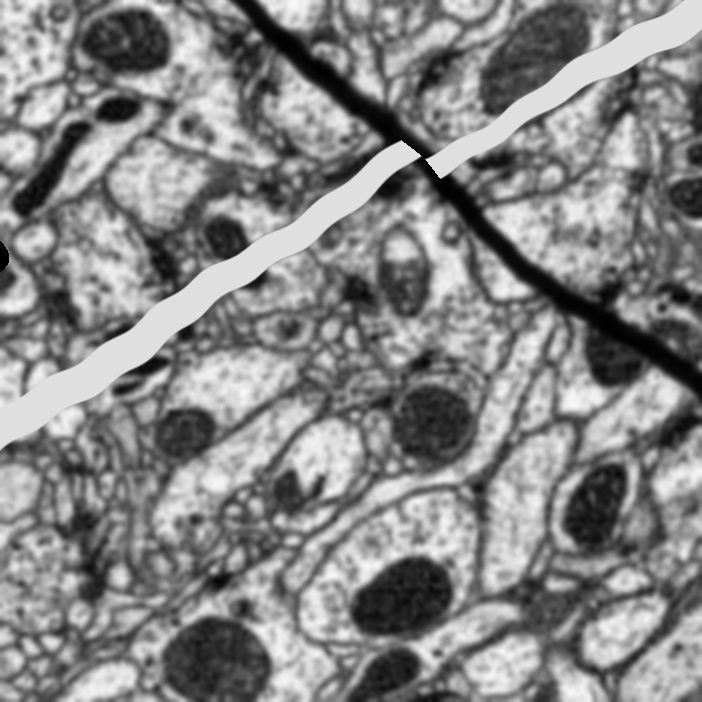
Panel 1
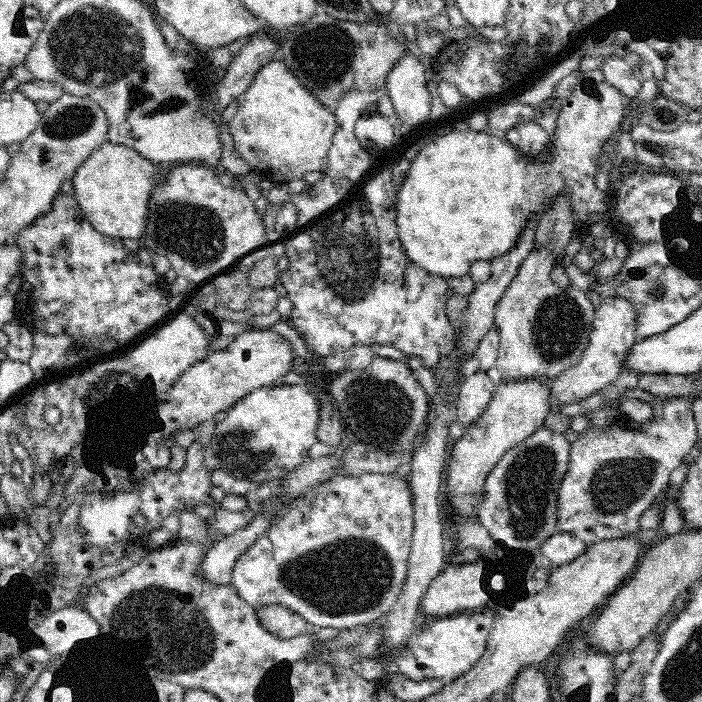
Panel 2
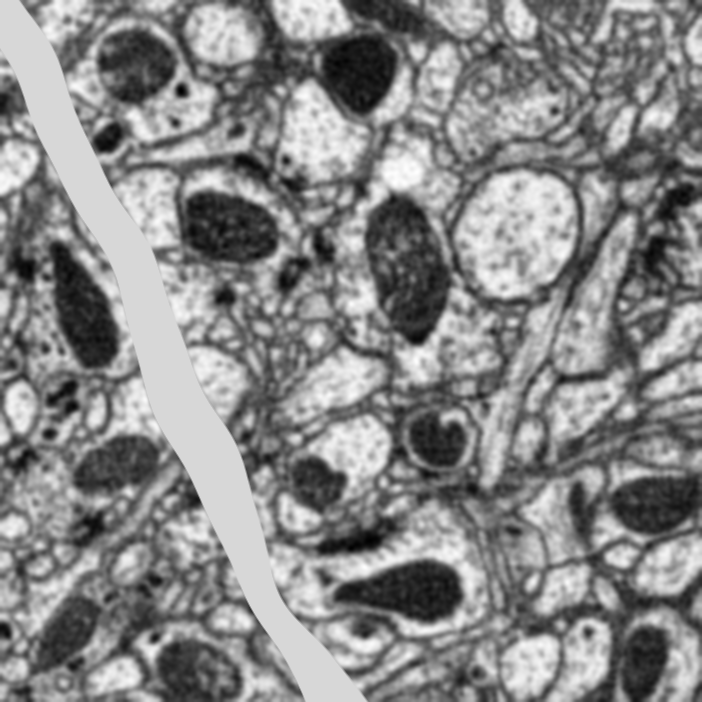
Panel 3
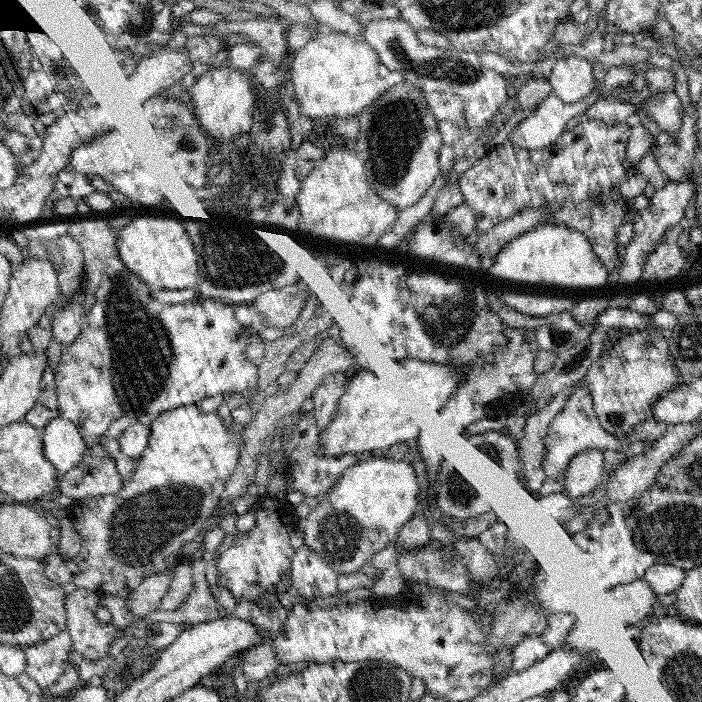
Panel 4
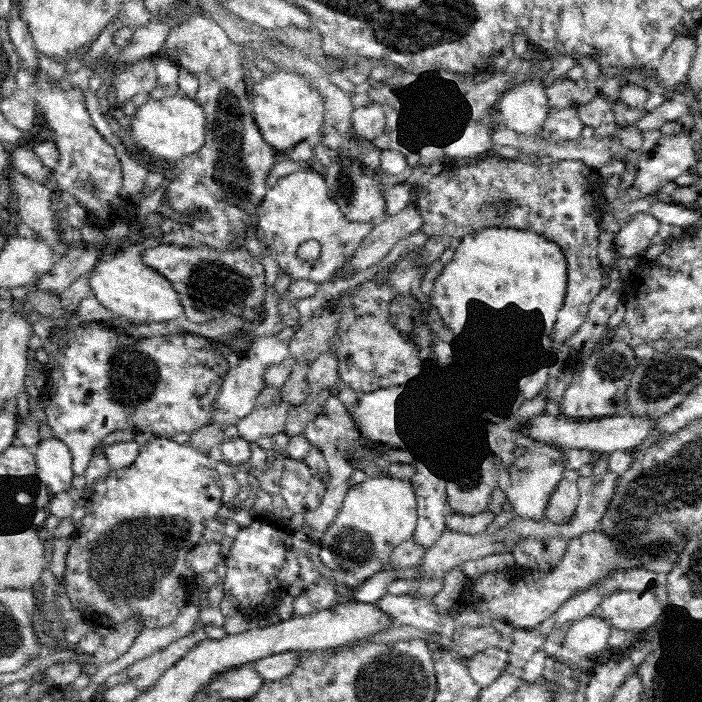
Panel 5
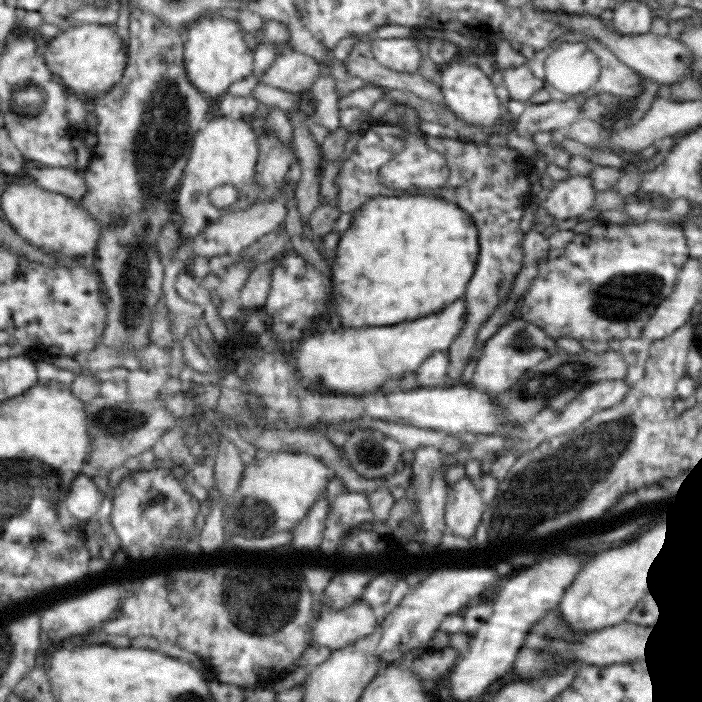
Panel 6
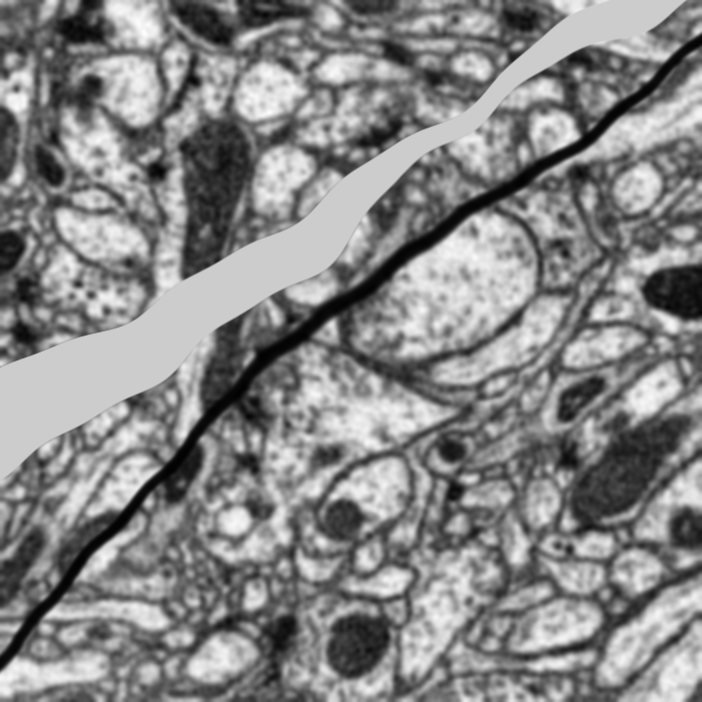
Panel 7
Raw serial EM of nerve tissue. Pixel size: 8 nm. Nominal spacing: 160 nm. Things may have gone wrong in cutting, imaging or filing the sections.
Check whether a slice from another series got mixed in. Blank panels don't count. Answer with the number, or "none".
none

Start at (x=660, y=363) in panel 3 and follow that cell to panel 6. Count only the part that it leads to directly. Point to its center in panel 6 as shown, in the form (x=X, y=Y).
(x=670, y=315)

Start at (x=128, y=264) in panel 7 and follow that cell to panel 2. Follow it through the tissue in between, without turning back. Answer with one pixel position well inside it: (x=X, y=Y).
(x=113, y=187)

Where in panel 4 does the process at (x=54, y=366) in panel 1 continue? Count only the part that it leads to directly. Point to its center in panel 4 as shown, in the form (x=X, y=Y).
(x=65, y=447)

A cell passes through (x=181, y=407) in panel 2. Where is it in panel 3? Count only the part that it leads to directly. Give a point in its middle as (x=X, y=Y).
(x=344, y=378)

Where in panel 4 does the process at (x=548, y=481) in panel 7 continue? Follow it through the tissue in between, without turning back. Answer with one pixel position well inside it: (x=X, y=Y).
(x=585, y=476)

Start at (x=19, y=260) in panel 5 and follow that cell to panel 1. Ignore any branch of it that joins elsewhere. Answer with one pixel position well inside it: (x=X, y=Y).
(x=41, y=108)

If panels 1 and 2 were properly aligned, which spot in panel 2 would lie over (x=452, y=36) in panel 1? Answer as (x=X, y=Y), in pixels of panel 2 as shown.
(x=457, y=14)

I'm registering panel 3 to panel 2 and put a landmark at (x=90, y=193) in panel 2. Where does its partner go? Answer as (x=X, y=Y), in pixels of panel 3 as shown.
(x=132, y=204)

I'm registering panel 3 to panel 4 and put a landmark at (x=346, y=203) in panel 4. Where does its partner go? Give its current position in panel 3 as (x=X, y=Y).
(x=319, y=139)

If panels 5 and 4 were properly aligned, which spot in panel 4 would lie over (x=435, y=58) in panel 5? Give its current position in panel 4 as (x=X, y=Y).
(x=491, y=42)

